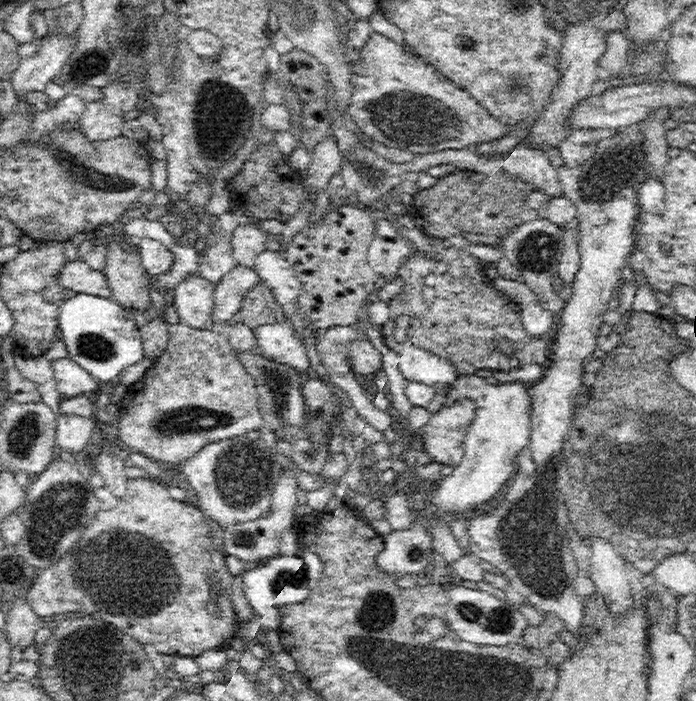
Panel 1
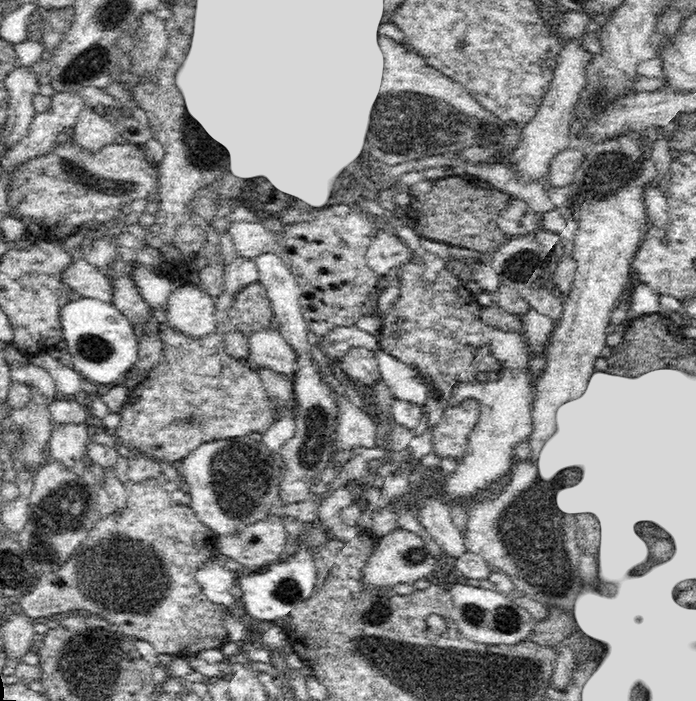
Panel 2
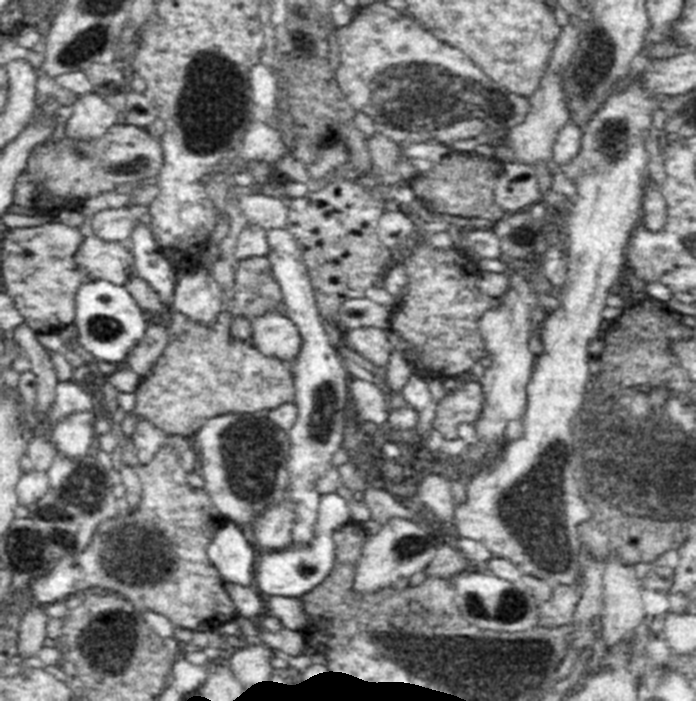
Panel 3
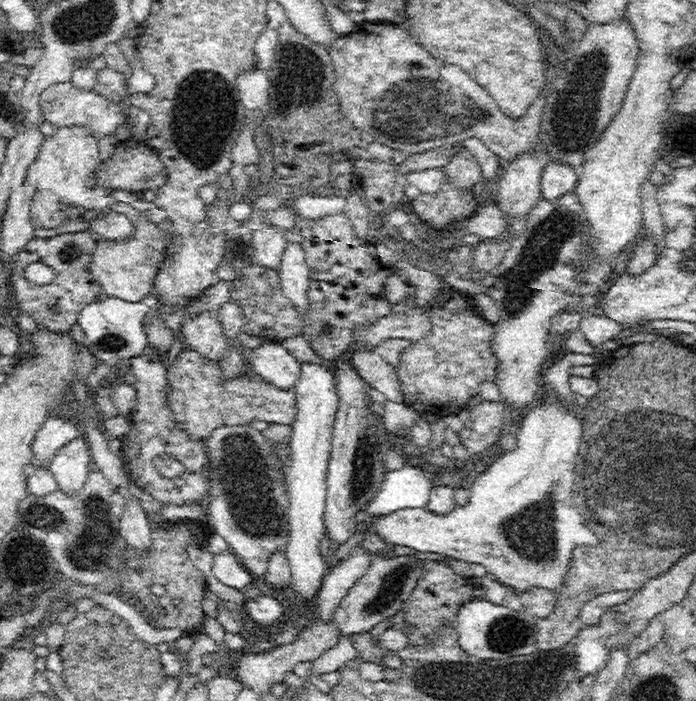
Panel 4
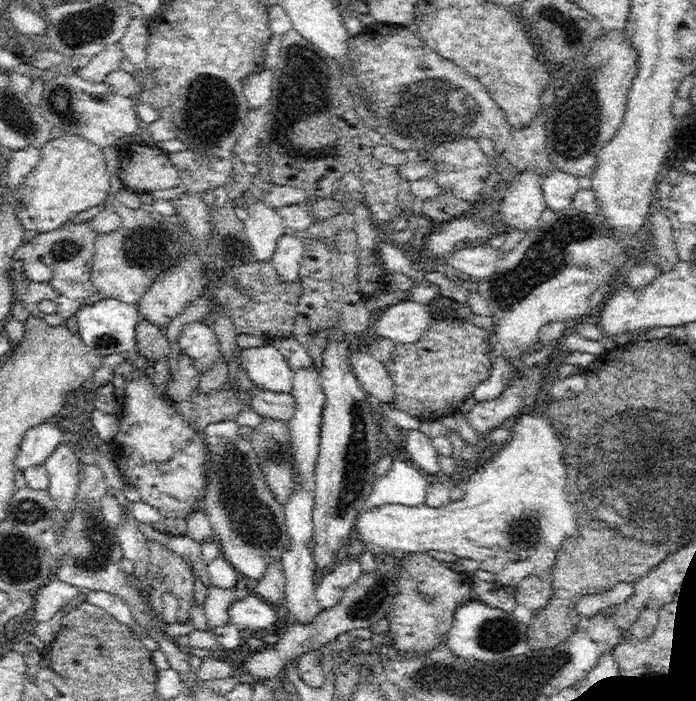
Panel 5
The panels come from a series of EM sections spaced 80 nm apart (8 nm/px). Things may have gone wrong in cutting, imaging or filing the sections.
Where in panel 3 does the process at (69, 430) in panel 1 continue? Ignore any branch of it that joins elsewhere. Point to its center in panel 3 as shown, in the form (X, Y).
(74, 436)

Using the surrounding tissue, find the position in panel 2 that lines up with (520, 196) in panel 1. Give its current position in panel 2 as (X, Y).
(510, 211)

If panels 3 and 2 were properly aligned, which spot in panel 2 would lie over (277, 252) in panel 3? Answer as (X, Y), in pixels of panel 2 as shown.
(271, 277)

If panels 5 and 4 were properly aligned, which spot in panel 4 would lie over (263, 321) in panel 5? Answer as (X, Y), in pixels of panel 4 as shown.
(270, 323)

